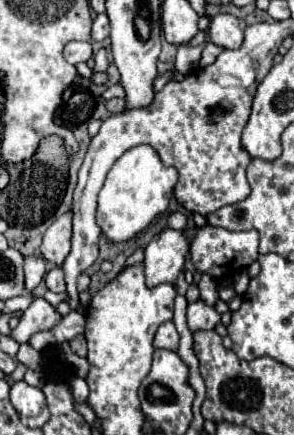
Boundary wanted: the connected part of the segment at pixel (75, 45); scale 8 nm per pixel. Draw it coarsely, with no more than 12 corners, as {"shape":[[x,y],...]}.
{"shape":[[71,41],[65,45],[63,57],[77,65],[91,57],[91,43]]}

